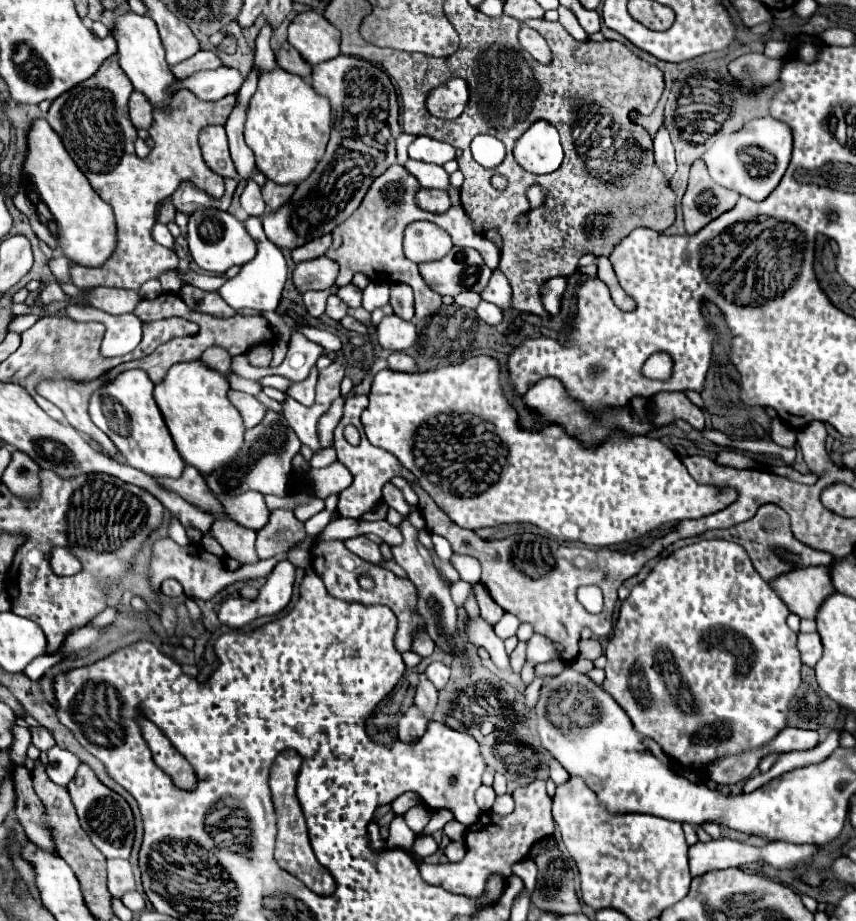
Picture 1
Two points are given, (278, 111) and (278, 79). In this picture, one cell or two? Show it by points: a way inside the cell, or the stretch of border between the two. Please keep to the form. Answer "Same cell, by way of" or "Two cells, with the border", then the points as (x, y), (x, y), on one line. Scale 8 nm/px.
Same cell, by way of (290, 100)

